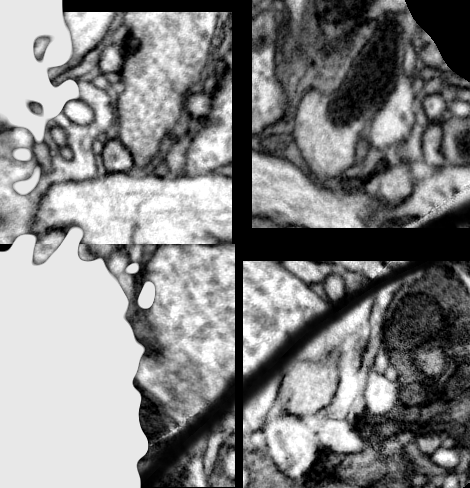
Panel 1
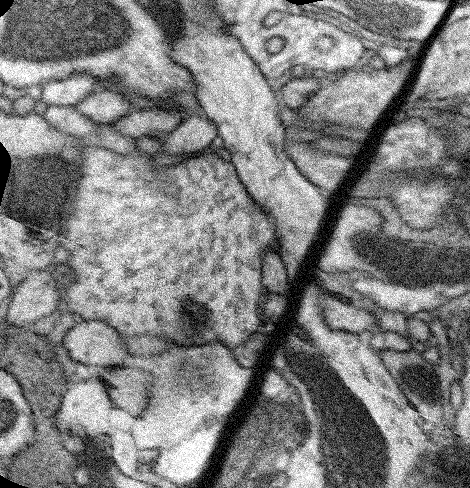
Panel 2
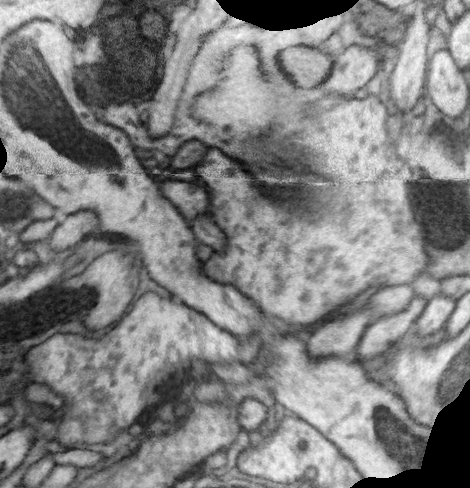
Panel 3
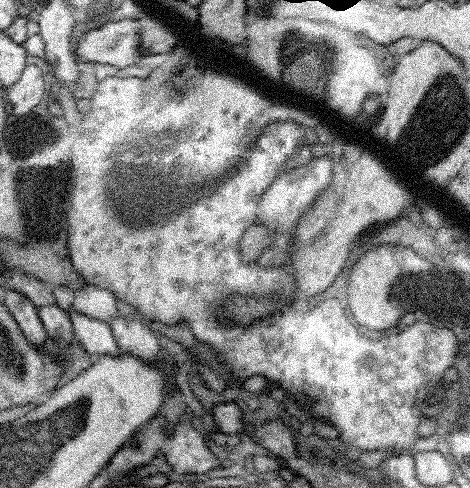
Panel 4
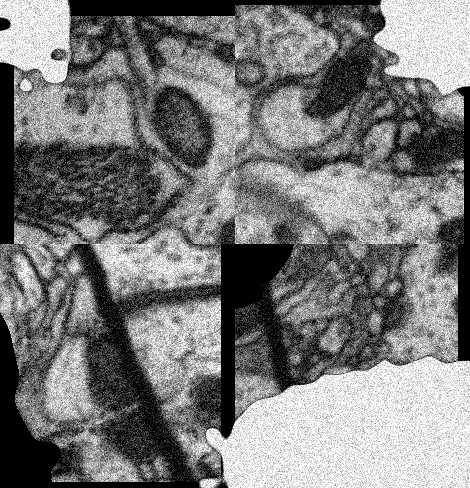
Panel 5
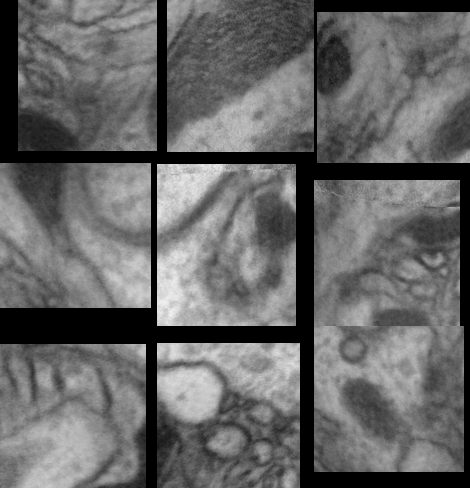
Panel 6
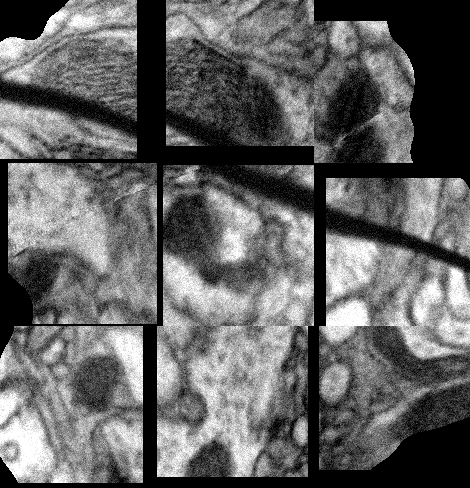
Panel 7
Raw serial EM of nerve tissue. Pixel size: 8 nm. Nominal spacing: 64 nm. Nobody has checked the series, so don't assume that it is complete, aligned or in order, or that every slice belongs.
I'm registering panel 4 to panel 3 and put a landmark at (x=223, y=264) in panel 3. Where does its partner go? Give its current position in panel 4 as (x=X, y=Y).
(x=247, y=263)

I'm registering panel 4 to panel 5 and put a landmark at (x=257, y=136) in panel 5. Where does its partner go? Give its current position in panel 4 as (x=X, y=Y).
(x=344, y=301)

